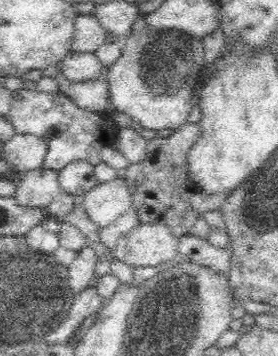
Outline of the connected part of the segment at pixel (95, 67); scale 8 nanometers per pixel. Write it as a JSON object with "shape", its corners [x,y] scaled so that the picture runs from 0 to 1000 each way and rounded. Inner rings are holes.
{"shape":[[[248,140],[219,169],[212,169],[205,180],[205,194],[212,194],[212,211],[241,219],[248,228],[263,233],[291,233],[320,225],[338,225],[356,219],[360,211],[374,216],[385,211],[388,191],[371,188],[349,163],[342,163],[342,152],[288,152],[284,146],[270,146],[270,140]]]}

